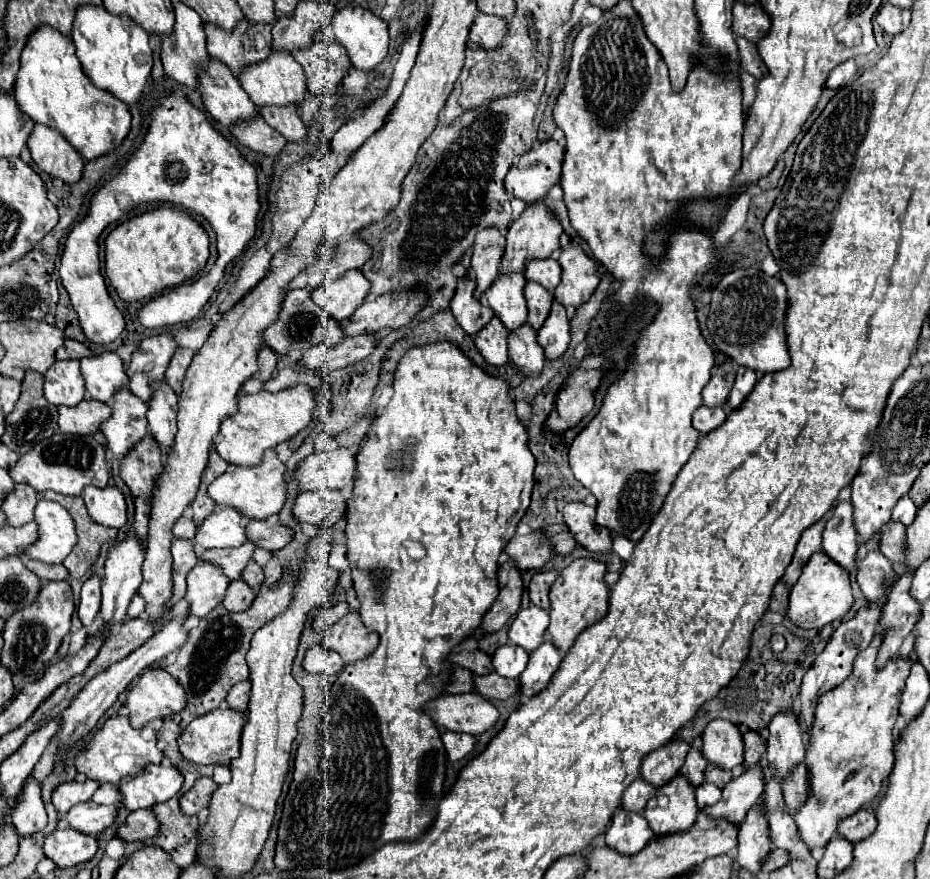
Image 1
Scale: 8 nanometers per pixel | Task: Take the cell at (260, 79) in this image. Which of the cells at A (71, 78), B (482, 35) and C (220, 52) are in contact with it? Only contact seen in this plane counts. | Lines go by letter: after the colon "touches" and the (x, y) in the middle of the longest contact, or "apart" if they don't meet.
A: apart
B: apart
C: touches (254, 64)

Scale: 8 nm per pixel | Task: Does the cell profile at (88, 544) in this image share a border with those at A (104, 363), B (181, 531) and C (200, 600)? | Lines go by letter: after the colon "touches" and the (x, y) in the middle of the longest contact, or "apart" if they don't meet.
A: apart
B: apart
C: apart

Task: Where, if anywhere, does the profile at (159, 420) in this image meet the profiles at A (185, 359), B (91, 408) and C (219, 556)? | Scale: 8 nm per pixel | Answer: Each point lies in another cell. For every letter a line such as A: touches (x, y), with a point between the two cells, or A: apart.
A: touches (171, 388)
B: apart
C: apart

